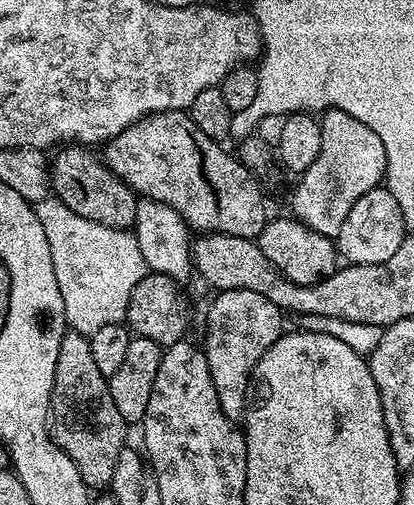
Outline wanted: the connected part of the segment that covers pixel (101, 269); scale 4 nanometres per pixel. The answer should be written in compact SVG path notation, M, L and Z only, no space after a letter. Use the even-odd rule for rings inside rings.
M56 196L44 198L35 209L39 224L43 224L43 236L47 236L47 248L51 248L66 327L88 336L99 332L99 328L107 328L107 324L124 323L131 292L135 292L135 286L147 273L136 236L129 230L107 228L107 224L86 220L79 212L71 212Z

